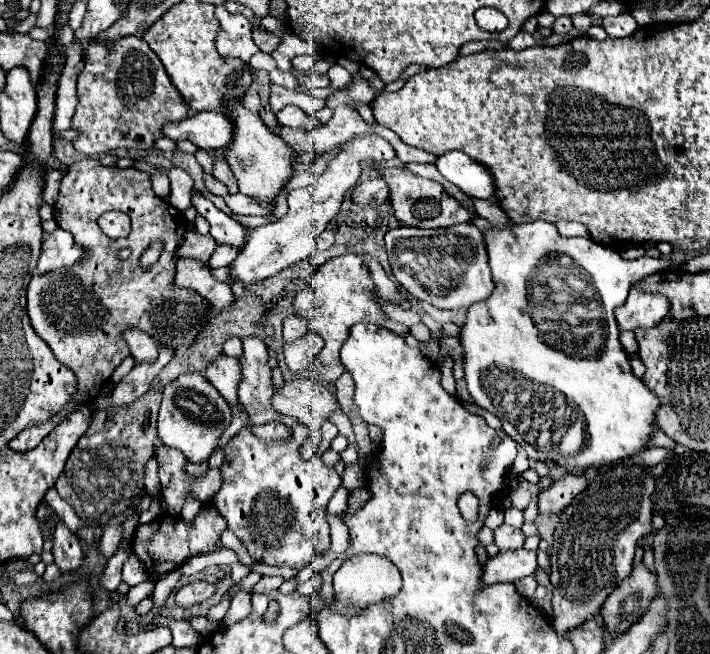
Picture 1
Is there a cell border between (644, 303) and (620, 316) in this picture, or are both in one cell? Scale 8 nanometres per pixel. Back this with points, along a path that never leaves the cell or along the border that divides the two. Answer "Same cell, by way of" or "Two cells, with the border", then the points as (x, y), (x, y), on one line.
Same cell, by way of (632, 307)

